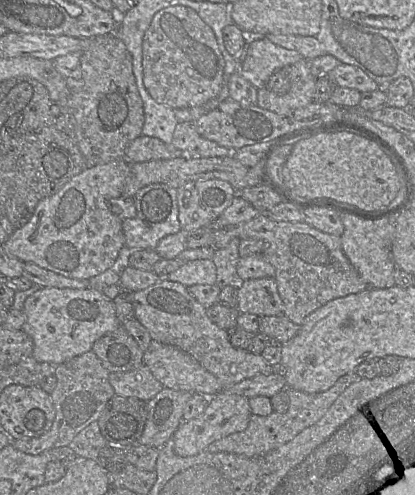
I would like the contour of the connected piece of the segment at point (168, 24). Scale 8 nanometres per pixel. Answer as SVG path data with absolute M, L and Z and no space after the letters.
M169 6L158 11L142 42L143 82L149 95L172 109L200 106L216 97L224 80L225 60L213 30L190 7Z

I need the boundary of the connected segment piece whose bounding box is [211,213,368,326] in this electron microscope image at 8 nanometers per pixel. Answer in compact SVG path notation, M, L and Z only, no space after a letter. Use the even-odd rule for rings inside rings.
M265 213L236 226L215 225L215 250L225 248L233 238L257 239L263 242L261 255L275 269L275 281L279 296L284 304L284 313L291 322L301 326L305 318L336 298L365 290L368 284L344 254L341 236L321 232L304 221L277 222Z

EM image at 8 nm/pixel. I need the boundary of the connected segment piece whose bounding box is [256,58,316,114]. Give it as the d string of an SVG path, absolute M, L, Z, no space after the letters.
M305 58L289 66L290 89L286 94L278 95L267 87L258 89L256 105L277 114L284 114L307 106L313 101L316 77L311 73L309 61Z

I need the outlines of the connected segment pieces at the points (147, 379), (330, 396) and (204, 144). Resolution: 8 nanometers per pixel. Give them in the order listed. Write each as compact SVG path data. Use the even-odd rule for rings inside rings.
M144 364L132 371L109 373L109 382L116 395L134 397L144 402L163 389L163 385Z
M356 371L341 376L327 391L308 394L295 389L287 388L289 395L289 407L284 413L272 412L267 416L251 414L248 426L245 430L233 433L211 443L206 451L227 452L247 457L261 456L271 452L277 447L287 443L305 428L320 420L338 396L352 383L361 377Z
M178 122L174 133L172 148L185 153L190 158L209 158L227 156L232 150L203 138L195 129L194 122Z

